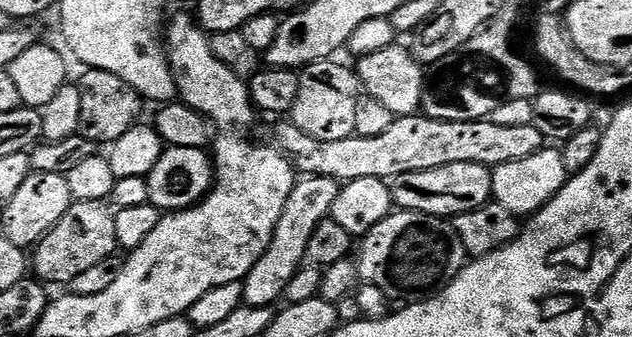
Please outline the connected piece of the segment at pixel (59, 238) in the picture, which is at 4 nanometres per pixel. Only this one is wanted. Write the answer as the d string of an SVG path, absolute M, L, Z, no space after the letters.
M73 202L72 208L62 217L62 221L58 221L58 225L54 225L54 229L50 229L50 233L46 233L46 237L42 237L31 252L31 274L45 285L51 285L51 283L64 283L64 285L70 285L74 277L78 277L78 273L82 273L85 269L90 269L93 265L111 260L113 258L111 255L114 253L117 254L118 251L116 246L116 234L114 233L115 220L116 211L113 210L107 202Z

